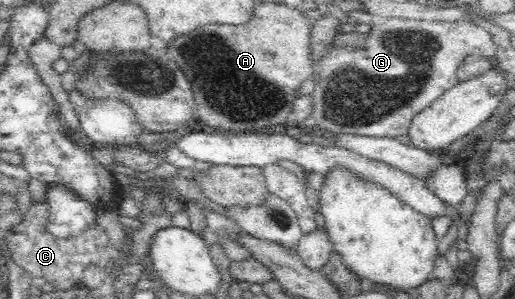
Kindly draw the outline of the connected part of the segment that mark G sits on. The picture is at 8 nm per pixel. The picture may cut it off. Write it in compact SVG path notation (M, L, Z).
M389 18L382 25L371 25L370 31L364 34L364 43L356 45L356 47L336 47L333 46L327 51L316 63L316 71L313 76L314 89L310 93L310 102L312 102L311 116L315 119L318 131L326 131L331 133L350 133L354 135L368 135L370 137L380 138L397 138L408 133L408 125L416 113L422 111L424 107L430 105L432 101L436 101L446 90L454 87L459 79L457 78L457 67L461 66L466 58L470 56L482 56L492 59L496 55L496 44L492 41L492 36L485 29L478 27L472 22L466 20L459 21L441 21L439 20L416 20Z

